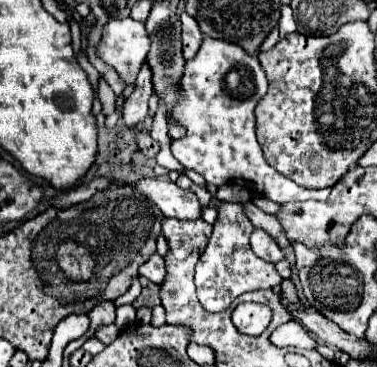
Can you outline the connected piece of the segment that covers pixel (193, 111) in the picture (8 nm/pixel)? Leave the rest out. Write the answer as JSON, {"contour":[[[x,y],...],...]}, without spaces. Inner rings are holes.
{"contour":[[[204,38],[200,50],[192,60],[184,64],[184,76],[180,78],[180,100],[172,106],[172,118],[186,128],[186,134],[172,142],[172,156],[184,166],[200,172],[206,182],[238,184],[252,194],[266,196],[278,204],[298,200],[326,200],[330,190],[314,190],[296,186],[292,180],[278,174],[266,164],[262,148],[256,142],[254,108],[268,90],[268,80],[256,56],[250,56],[240,46]],[[230,74],[240,74],[240,80],[228,82]]]}

